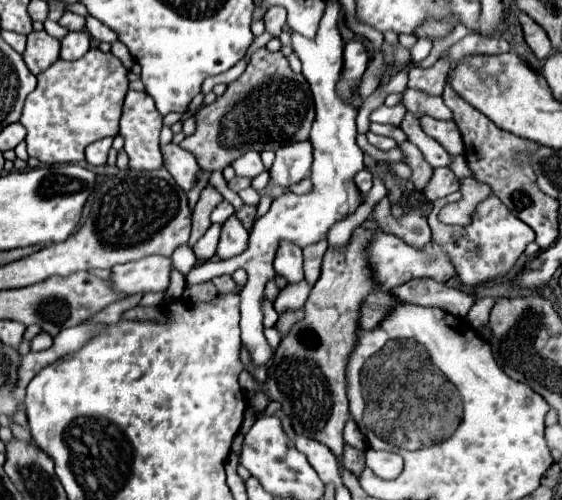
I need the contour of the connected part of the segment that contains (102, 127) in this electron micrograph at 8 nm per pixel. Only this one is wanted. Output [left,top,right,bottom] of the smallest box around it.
[20,48,128,164]

